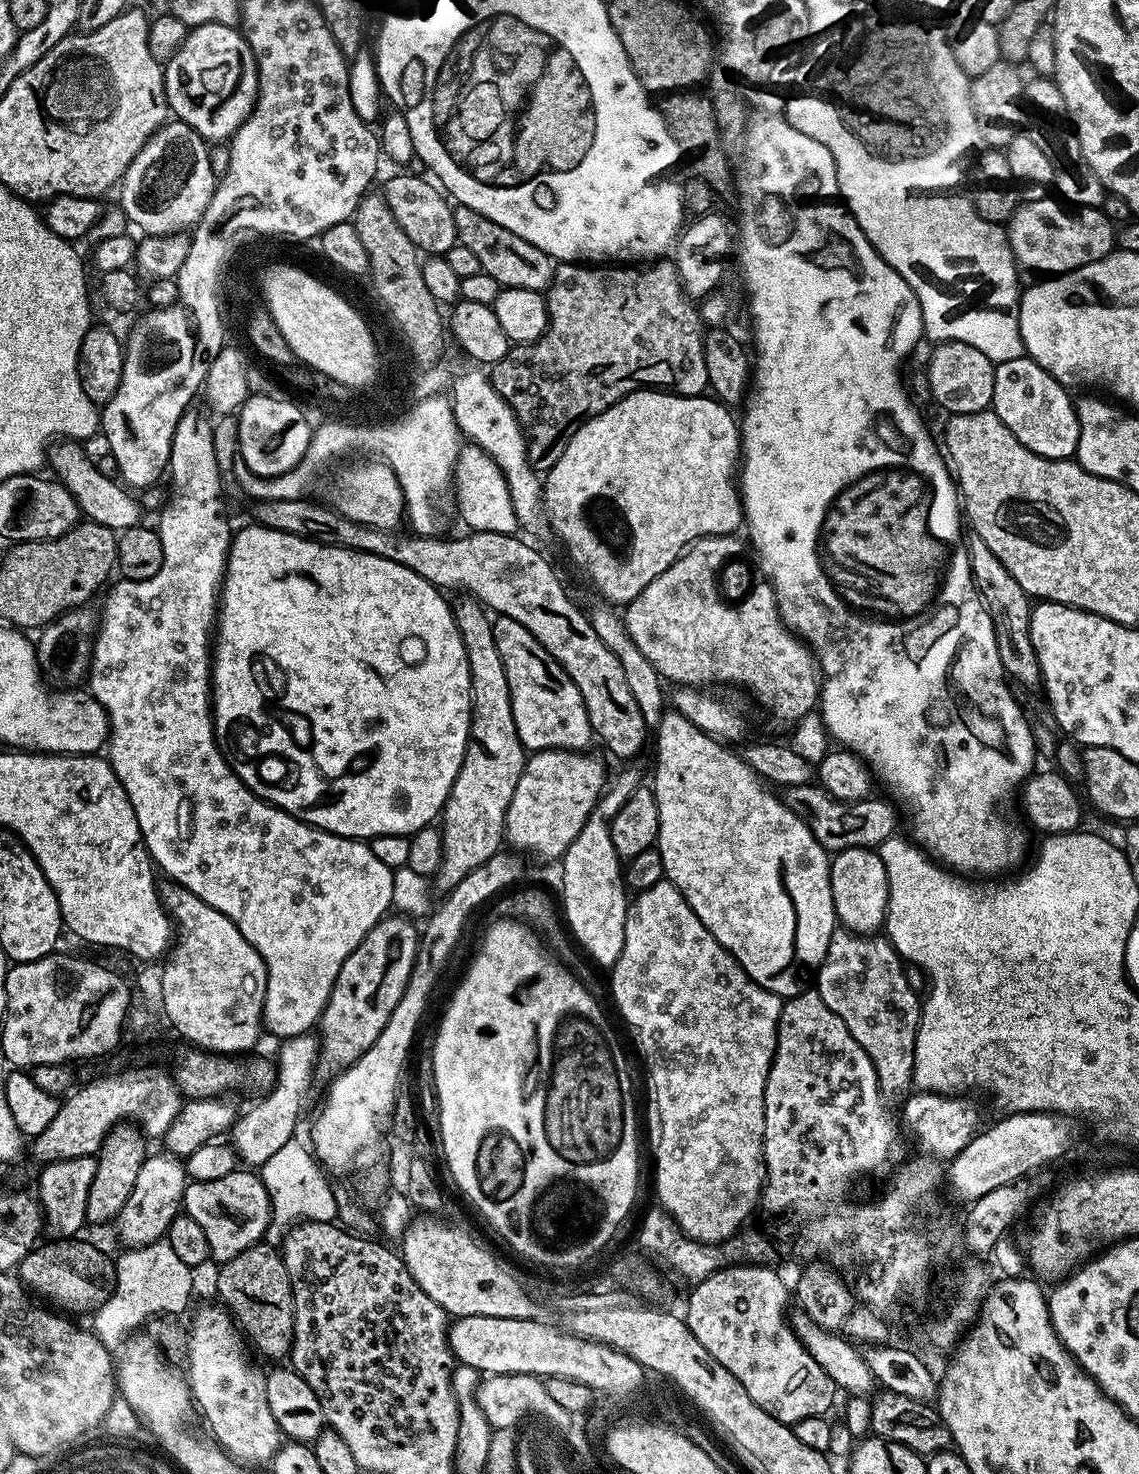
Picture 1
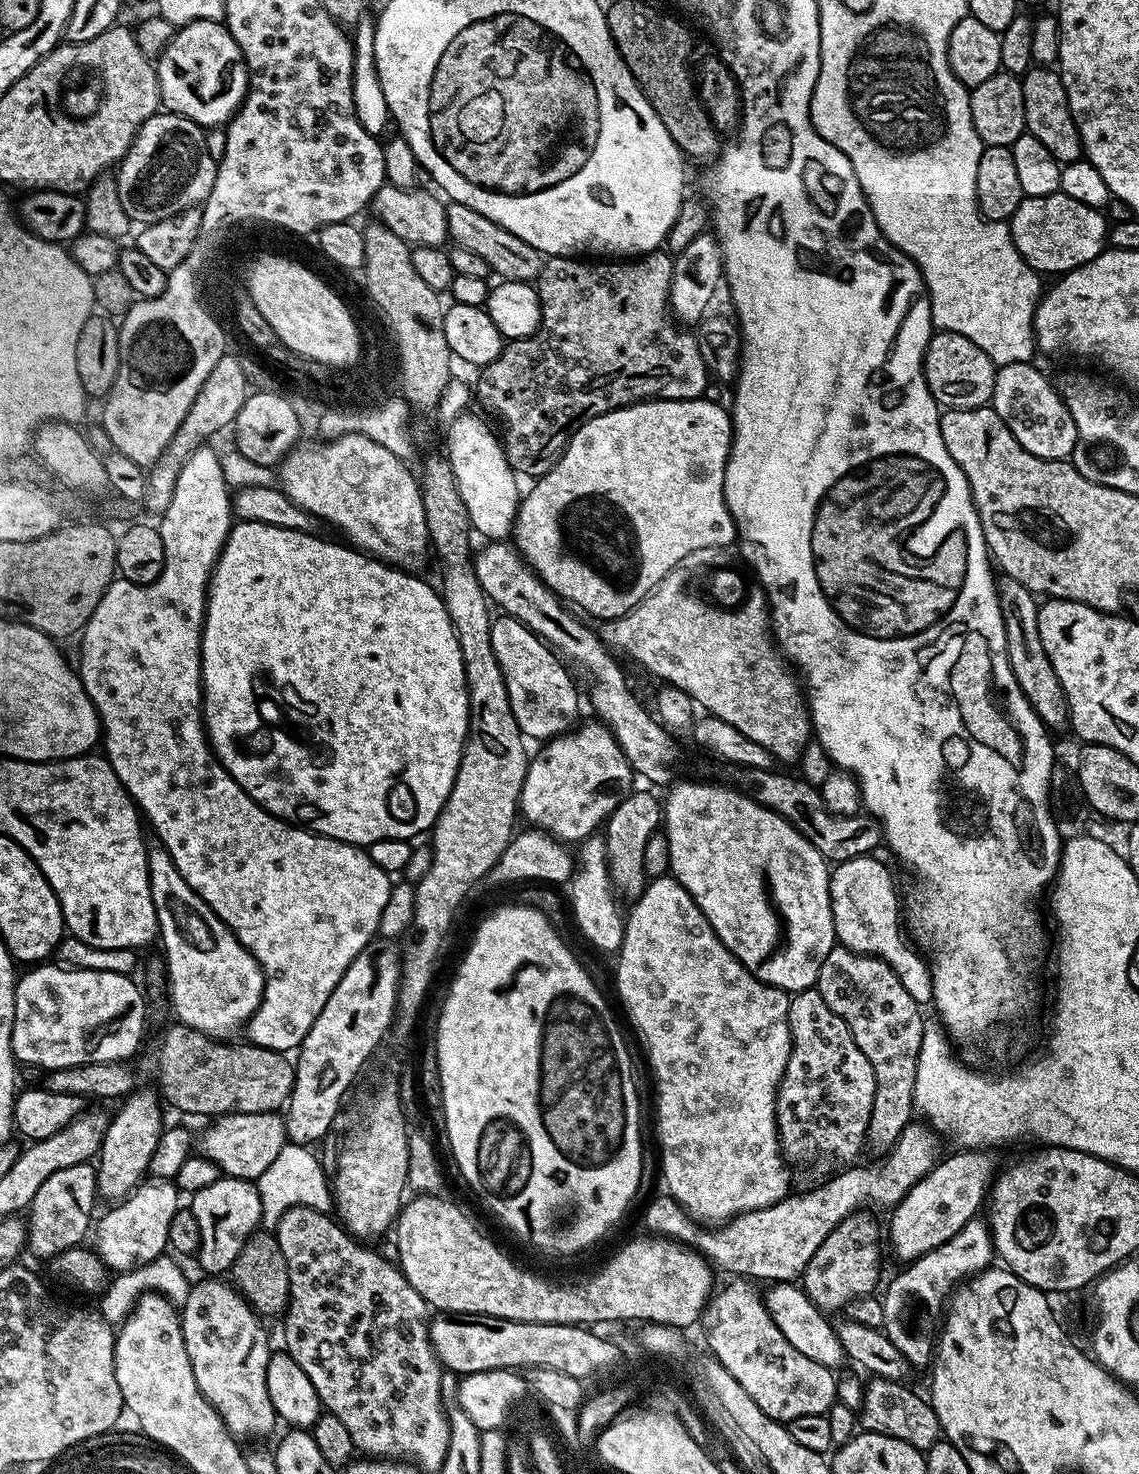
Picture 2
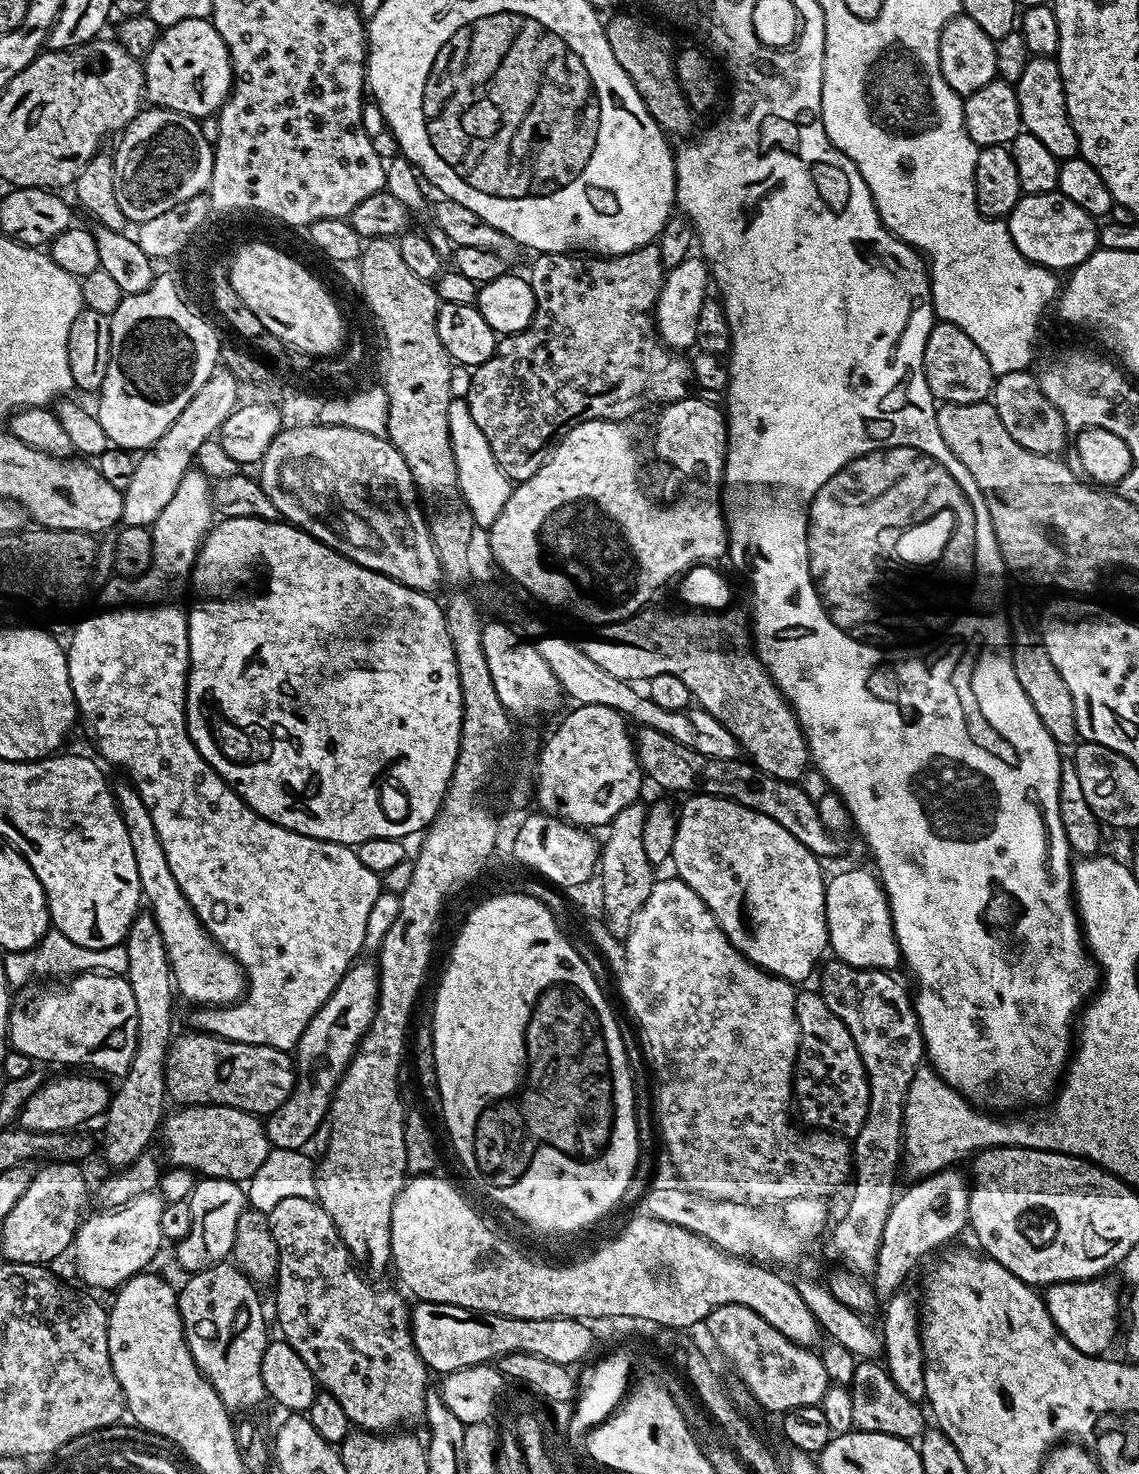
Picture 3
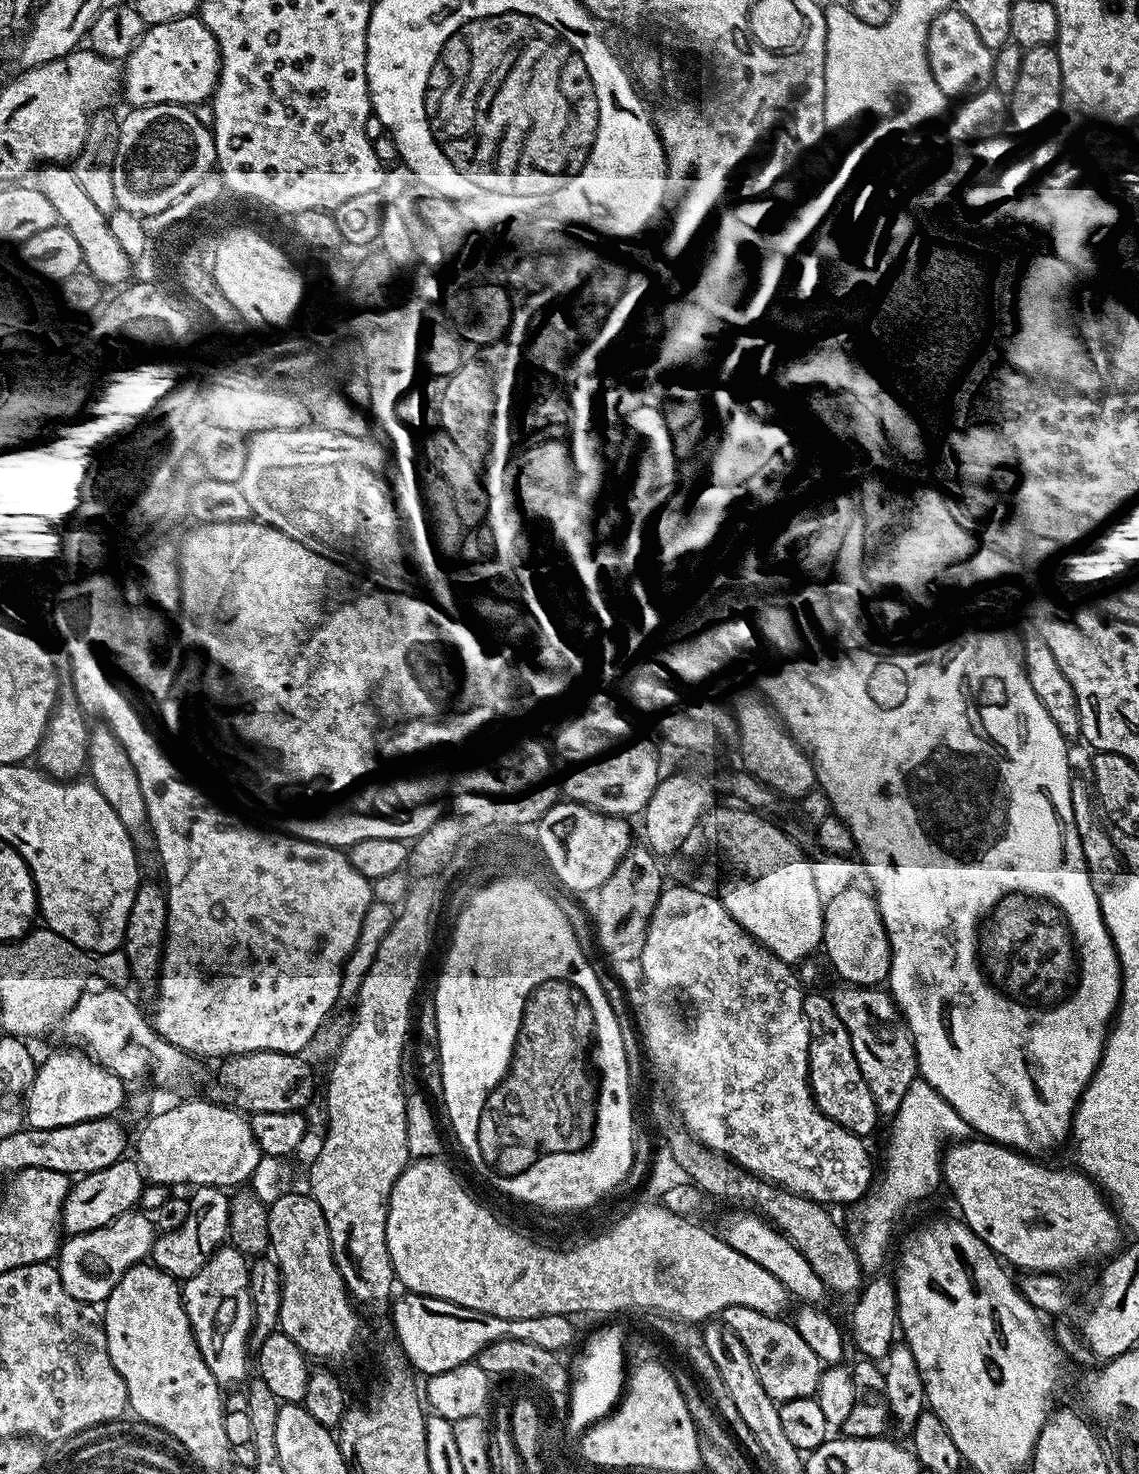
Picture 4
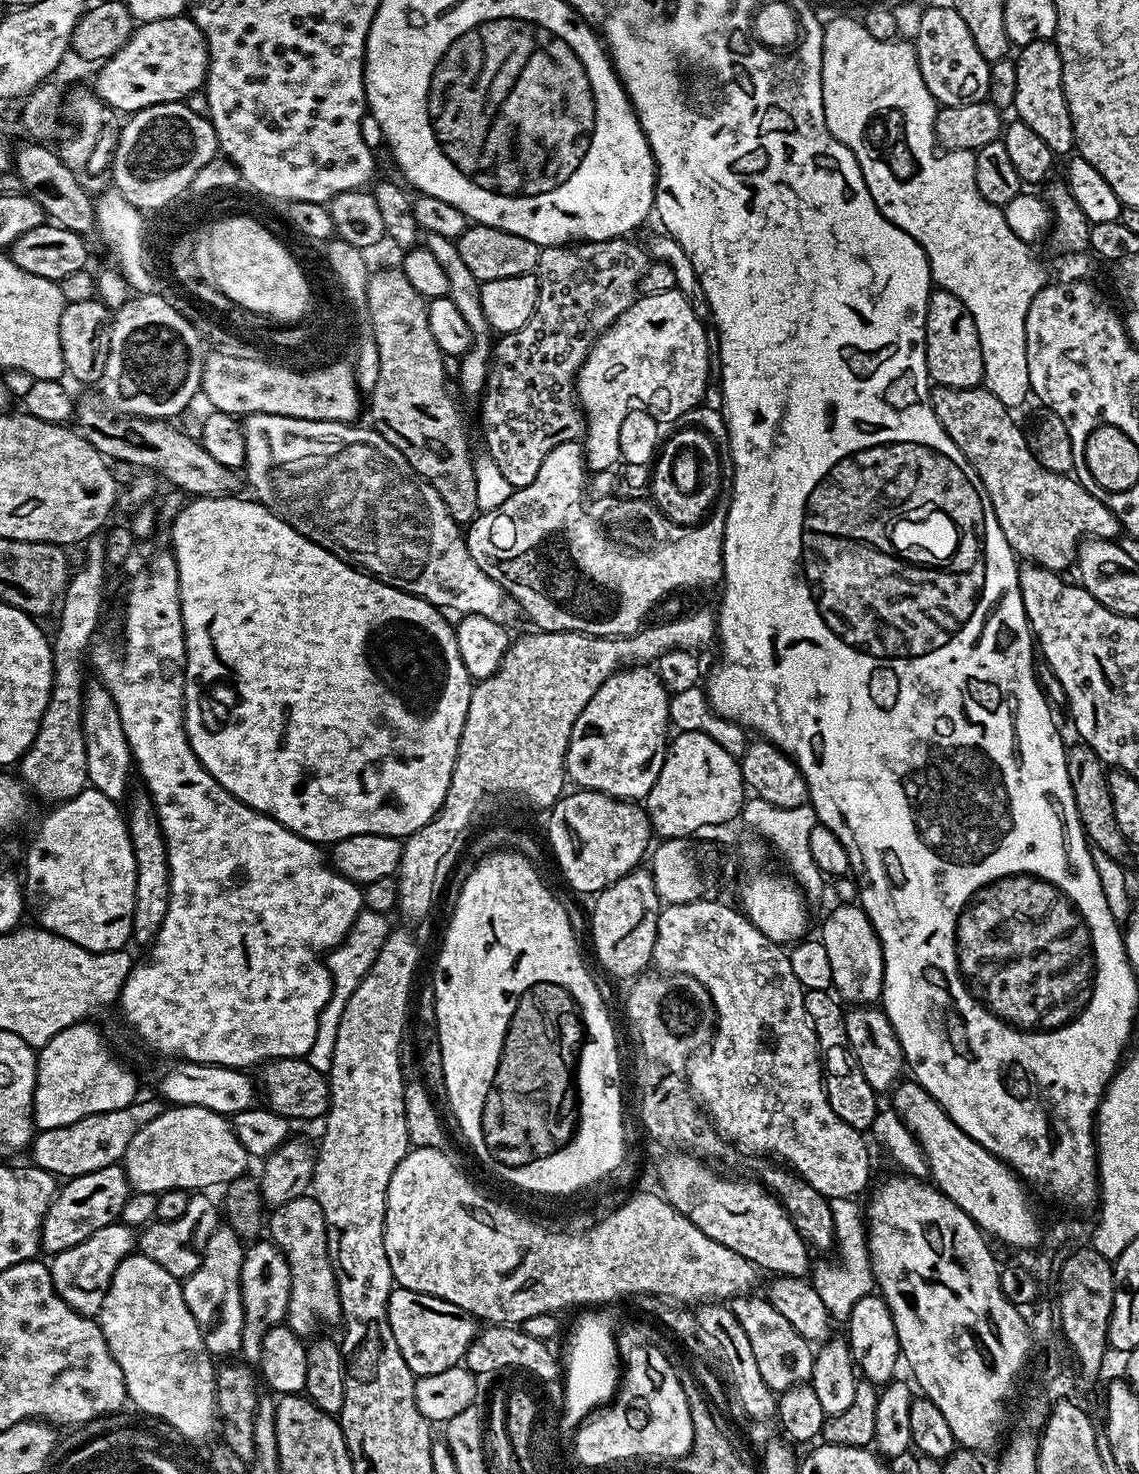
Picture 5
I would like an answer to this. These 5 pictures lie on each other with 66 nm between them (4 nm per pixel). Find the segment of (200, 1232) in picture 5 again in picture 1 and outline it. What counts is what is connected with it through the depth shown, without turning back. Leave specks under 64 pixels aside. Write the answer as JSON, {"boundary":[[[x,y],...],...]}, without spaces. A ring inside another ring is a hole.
{"boundary":[[[237,1170],[226,1178],[214,1178],[214,1182],[193,1180],[184,1189],[183,1211],[202,1226],[209,1243],[209,1257],[223,1262],[242,1254],[251,1244],[261,1243],[268,1221],[272,1219],[271,1200],[266,1186],[255,1171]]]}

